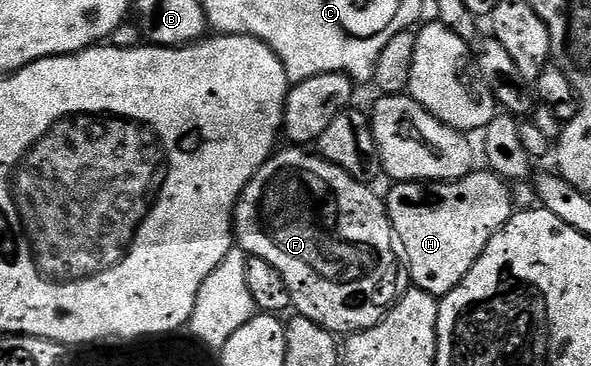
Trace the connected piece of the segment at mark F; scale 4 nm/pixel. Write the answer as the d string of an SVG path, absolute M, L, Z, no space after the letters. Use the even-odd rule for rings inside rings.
M288 148L292 150L281 149L273 153L272 157L264 163L264 167L255 174L248 182L248 187L242 192L240 201L234 207L234 238L238 243L239 249L245 254L266 260L273 268L278 268L278 273L282 275L282 280L286 280L286 288L290 288L290 300L292 301L292 310L297 315L306 320L314 320L322 328L331 330L337 336L347 336L350 334L359 334L361 330L374 328L384 319L390 307L402 293L400 286L400 274L402 278L402 258L398 253L397 243L394 241L392 225L388 219L388 208L383 197L380 198L372 191L371 185L354 180L342 168L332 165L331 162L320 157L319 153L312 152L307 154L304 148Z

